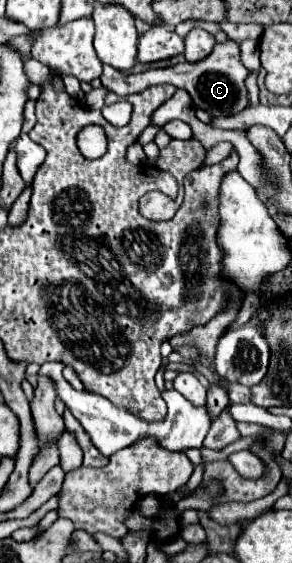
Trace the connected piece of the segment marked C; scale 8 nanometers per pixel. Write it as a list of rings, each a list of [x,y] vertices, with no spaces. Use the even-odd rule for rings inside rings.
[[[227,39],[223,43],[217,43],[215,49],[211,51],[211,55],[207,59],[203,59],[201,63],[181,63],[181,65],[167,67],[167,69],[149,69],[139,75],[127,75],[109,65],[103,65],[101,83],[103,83],[103,87],[107,87],[107,91],[117,93],[117,95],[141,93],[143,89],[147,89],[151,85],[171,83],[179,89],[185,89],[191,95],[195,107],[207,111],[213,117],[225,117],[225,115],[235,115],[249,105],[249,95],[247,95],[247,87],[245,87],[247,75],[249,75],[249,71],[245,71],[243,63],[239,59],[239,43],[233,39]]]

